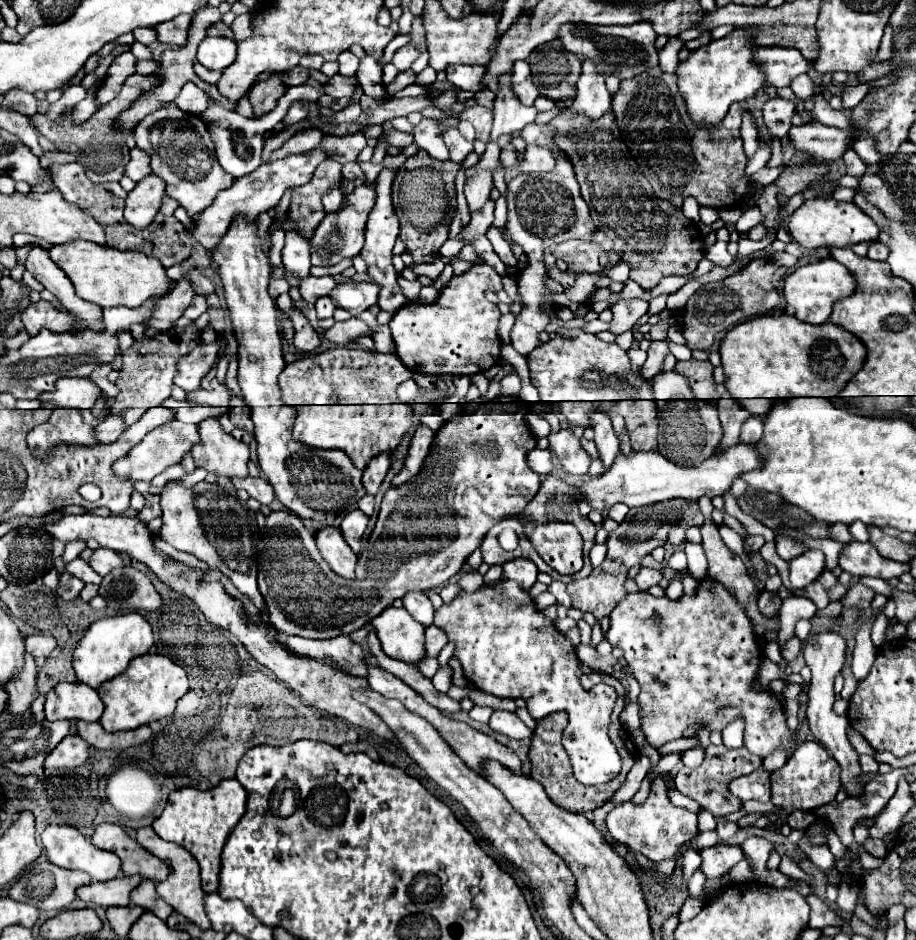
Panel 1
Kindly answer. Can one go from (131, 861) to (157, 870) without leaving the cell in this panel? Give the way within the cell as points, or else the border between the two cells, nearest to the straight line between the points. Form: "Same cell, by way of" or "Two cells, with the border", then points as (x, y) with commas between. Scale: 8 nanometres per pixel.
Same cell, by way of (144, 864)

